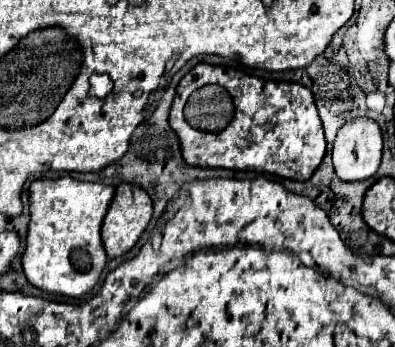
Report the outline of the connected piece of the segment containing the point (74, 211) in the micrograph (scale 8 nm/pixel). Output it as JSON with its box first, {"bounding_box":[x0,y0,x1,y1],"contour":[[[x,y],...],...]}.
{"bounding_box":[23,177,115,299],"contour":[[[71,177],[35,181],[29,187],[31,221],[23,271],[27,281],[45,291],[79,299],[101,279],[107,255],[101,241],[101,223],[111,205],[115,189],[101,183],[83,183]]]}

